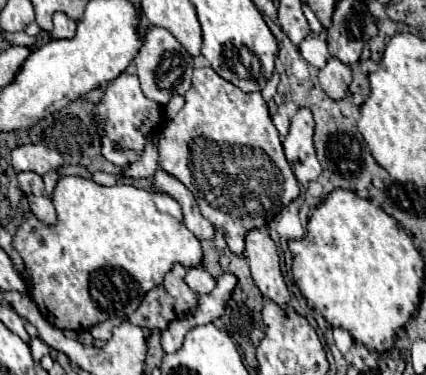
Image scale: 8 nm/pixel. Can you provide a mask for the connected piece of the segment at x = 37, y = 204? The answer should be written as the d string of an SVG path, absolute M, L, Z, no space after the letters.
M32 195L32 197L28 197L28 205L30 205L32 213L34 213L44 225L48 225L48 227L56 225L56 209L54 209L52 201L50 201L46 195L40 195L40 197Z

